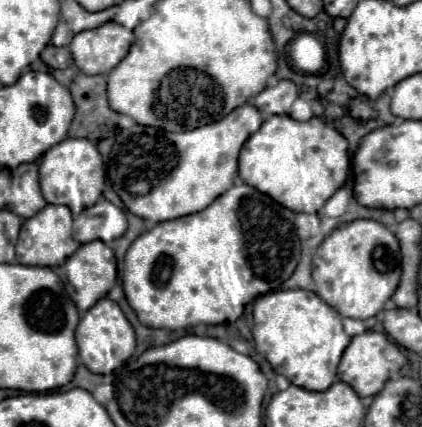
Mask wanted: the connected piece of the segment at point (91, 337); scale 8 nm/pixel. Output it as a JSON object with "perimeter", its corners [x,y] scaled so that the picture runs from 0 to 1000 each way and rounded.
{"perimeter":[[[242,698],[232,703],[190,749],[180,768],[180,806],[185,806],[185,829],[194,852],[223,871],[223,876],[261,876],[275,862],[284,862],[322,820],[322,792],[318,792],[318,768],[289,735],[284,717],[261,703]]]}

